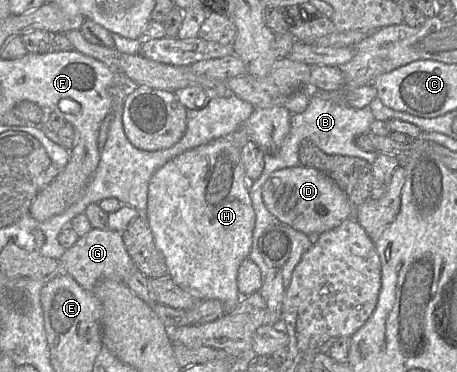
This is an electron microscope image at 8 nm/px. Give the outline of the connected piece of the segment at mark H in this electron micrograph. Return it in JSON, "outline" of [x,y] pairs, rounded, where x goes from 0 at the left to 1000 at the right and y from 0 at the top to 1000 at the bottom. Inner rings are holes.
{"outline":[[[479,371],[455,387],[411,403],[368,433],[341,457],[328,478],[322,562],[315,575],[328,608],[339,659],[359,691],[368,745],[394,774],[425,793],[435,806],[475,804],[488,815],[497,839],[512,833],[530,804],[519,772],[521,720],[530,702],[547,685],[558,608],[558,570],[545,524],[545,487],[527,430],[527,398],[516,395],[495,371]]]}

